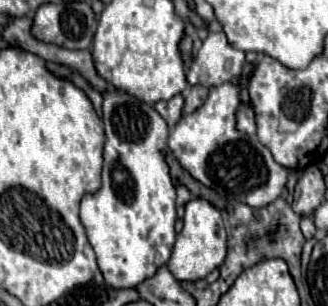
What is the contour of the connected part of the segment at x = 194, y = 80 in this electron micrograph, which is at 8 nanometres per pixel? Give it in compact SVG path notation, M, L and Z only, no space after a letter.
M223 31L209 33L187 71L187 83L191 87L215 87L225 81L231 81L233 77L239 77L243 65L245 51L239 51L233 45L229 45Z

